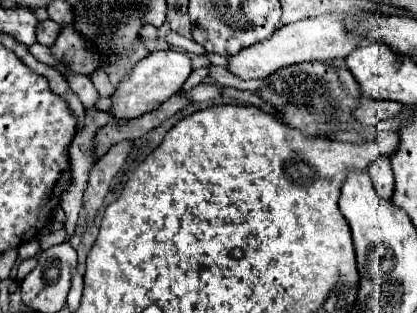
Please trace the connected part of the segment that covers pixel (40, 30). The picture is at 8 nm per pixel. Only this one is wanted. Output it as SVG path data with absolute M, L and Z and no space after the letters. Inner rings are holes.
M53 19L39 21L39 25L37 25L37 29L35 29L35 33L37 33L37 41L39 41L41 45L51 47L51 45L55 43L55 39L57 39L59 31L61 31L61 25L59 25L59 23L55 23Z

